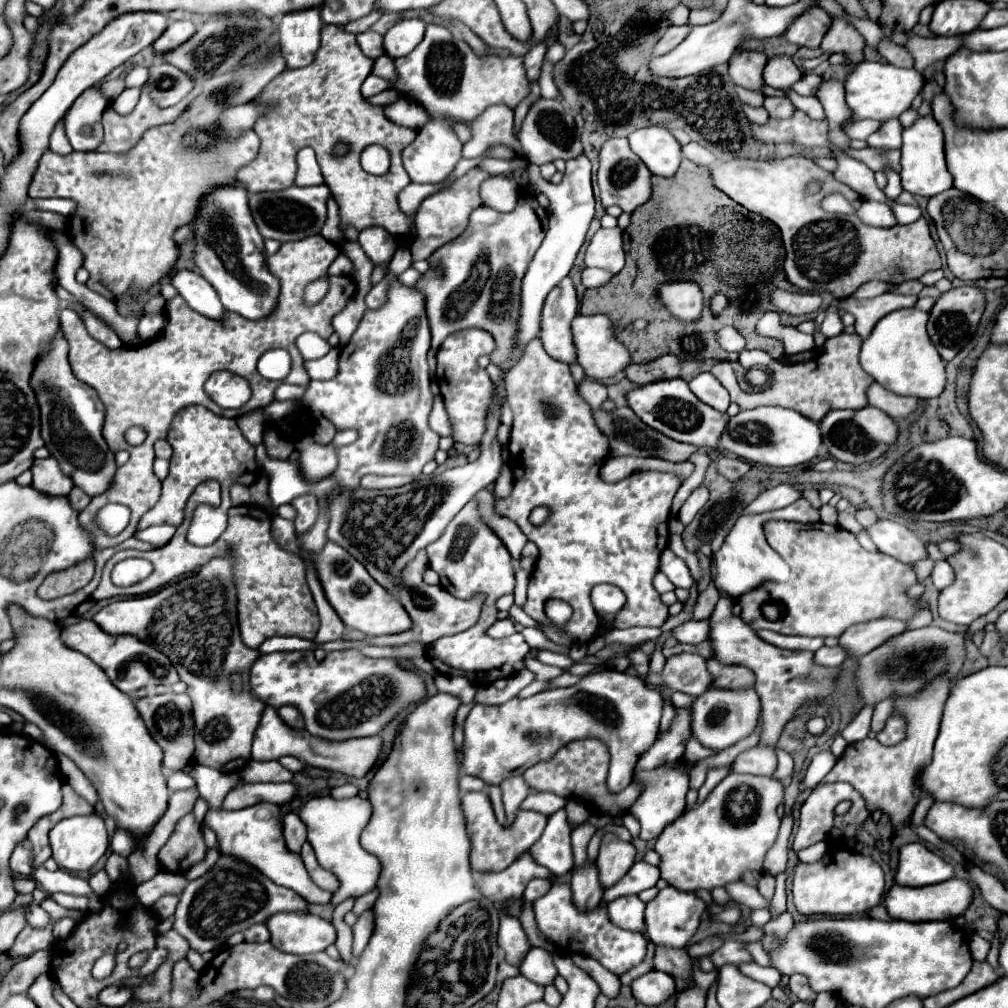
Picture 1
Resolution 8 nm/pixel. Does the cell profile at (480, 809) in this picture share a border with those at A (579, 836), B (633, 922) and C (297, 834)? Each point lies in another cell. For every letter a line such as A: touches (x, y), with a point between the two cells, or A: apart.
A: apart
B: apart
C: apart

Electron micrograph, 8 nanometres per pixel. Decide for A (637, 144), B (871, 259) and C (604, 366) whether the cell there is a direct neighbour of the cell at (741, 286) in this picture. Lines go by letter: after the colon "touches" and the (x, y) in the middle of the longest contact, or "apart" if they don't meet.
A: touches (667, 177)
B: touches (764, 217)
C: touches (612, 327)

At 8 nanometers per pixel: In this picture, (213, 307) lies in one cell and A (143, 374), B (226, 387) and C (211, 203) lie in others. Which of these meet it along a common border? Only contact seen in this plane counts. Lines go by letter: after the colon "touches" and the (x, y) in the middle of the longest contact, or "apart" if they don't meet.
A: touches (200, 313)
B: apart
C: touches (212, 287)

